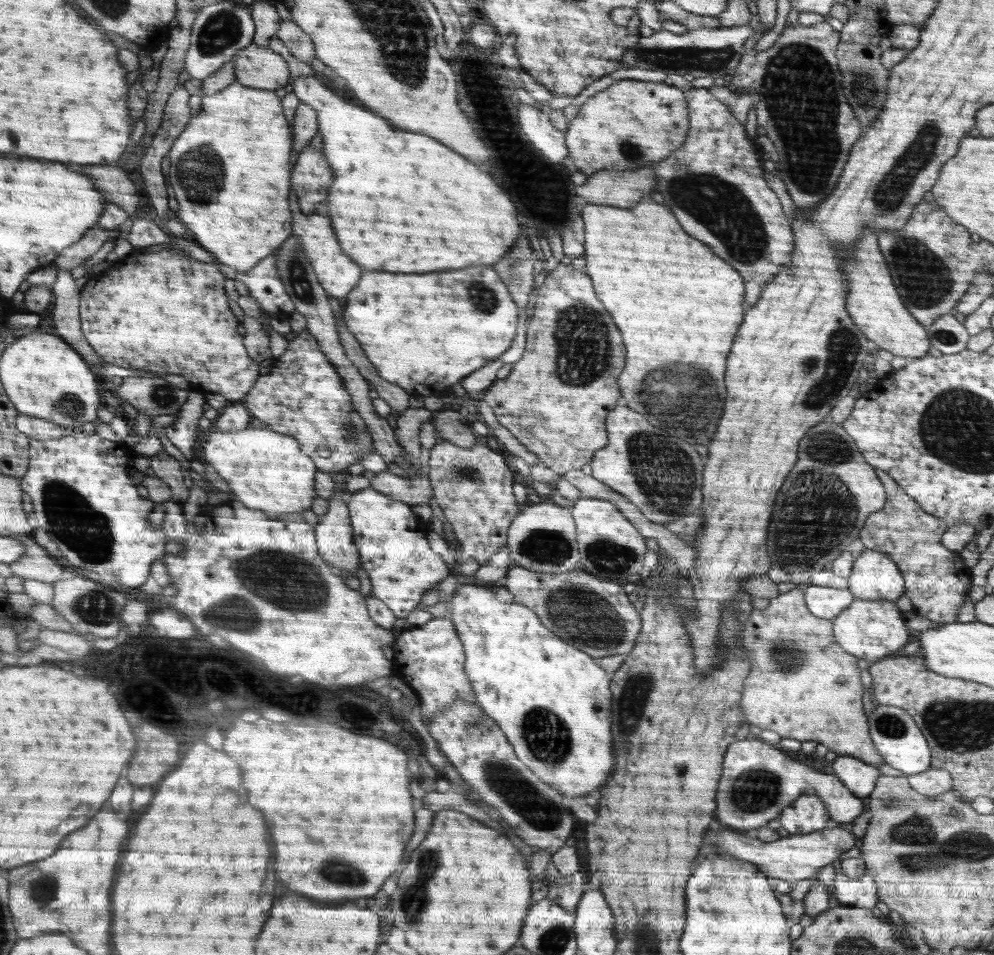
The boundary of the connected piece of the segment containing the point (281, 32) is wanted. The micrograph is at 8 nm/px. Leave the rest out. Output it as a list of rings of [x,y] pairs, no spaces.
[[[280,19],[280,27],[276,31],[276,36],[298,60],[310,63],[317,57],[313,40],[294,20]]]

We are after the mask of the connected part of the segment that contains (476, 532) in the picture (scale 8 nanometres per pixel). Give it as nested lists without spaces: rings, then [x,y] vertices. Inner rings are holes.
[[[439,440],[430,450],[429,465],[434,498],[452,524],[461,544],[461,558],[475,558],[480,566],[488,563],[498,547],[507,545],[509,526],[520,512],[512,494],[514,476],[504,458],[483,440],[470,448]]]

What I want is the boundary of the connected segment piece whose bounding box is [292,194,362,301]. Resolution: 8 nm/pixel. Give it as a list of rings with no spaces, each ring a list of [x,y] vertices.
[[[295,194],[294,200],[292,200],[292,218],[294,220],[292,222],[292,236],[298,240],[298,244],[300,244],[305,258],[310,262],[319,283],[328,295],[343,301],[350,293],[350,290],[358,284],[362,268],[358,264],[354,264],[346,254],[342,254],[342,250],[340,250],[340,246],[336,242],[336,236],[332,232],[330,218],[328,216],[320,216],[320,214],[304,216],[300,212],[298,198],[296,198]]]

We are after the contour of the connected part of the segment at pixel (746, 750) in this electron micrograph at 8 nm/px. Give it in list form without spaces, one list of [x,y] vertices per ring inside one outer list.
[[[759,738],[743,739],[730,746],[730,754],[726,754],[726,774],[722,774],[722,786],[718,786],[718,821],[726,824],[725,827],[732,830],[738,830],[745,833],[752,828],[761,828],[776,818],[780,817],[782,810],[793,804],[794,800],[798,800],[798,796],[806,793],[806,790],[816,792],[818,798],[822,798],[822,804],[825,811],[829,812],[829,818],[832,824],[852,823],[861,817],[862,800],[852,796],[852,792],[838,780],[836,775],[824,772],[816,772],[816,769],[806,768],[804,764],[798,764],[794,760],[788,758],[788,762],[782,764],[782,752],[766,746],[766,742]]]

